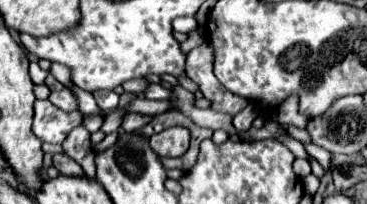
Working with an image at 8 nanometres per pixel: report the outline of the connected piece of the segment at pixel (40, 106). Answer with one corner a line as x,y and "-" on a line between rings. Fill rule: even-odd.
49,99
35,101
33,133
45,143
63,143
71,129
83,125
83,113
65,113
57,109

